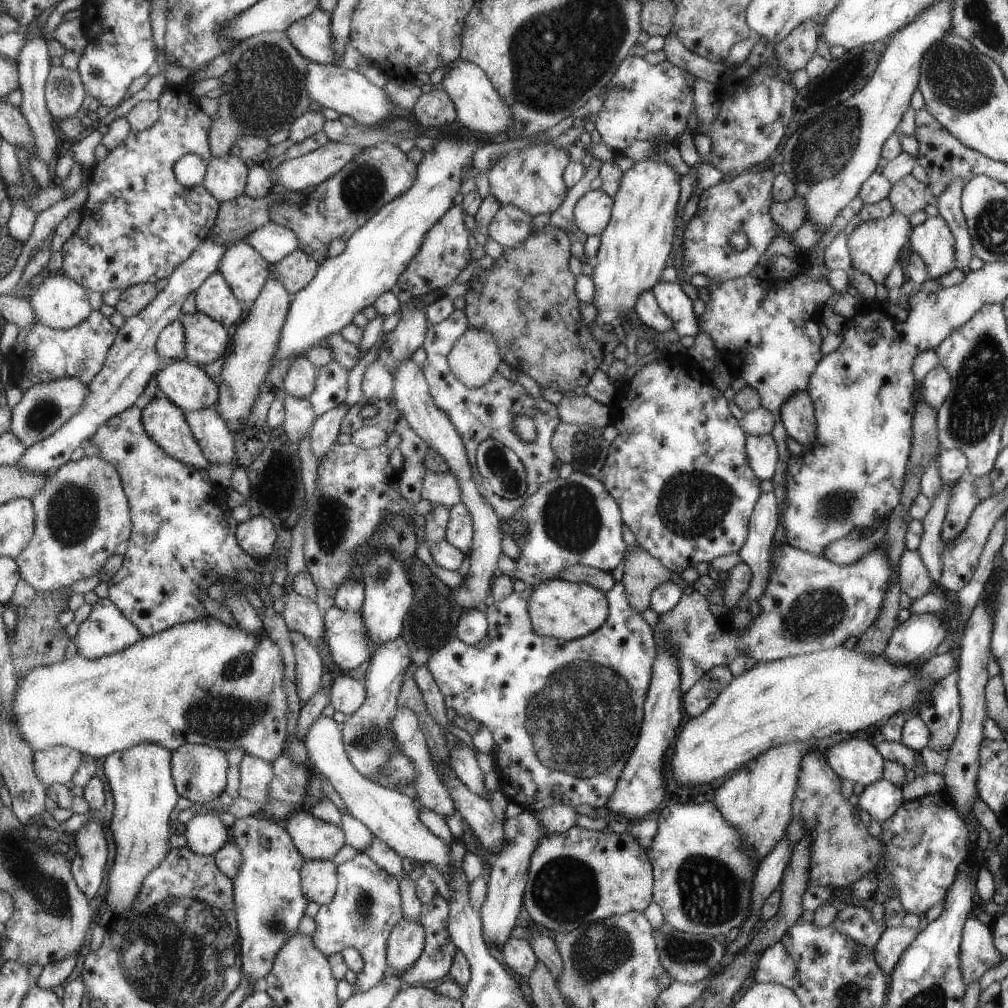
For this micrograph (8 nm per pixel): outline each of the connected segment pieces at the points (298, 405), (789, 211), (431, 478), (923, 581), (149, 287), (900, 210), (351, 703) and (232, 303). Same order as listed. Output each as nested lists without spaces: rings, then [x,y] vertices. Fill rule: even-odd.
[[[286,394],[283,402],[285,404],[286,420],[280,433],[293,446],[296,446],[302,440],[310,438],[313,426],[319,417],[315,413],[313,404],[307,398],[295,398],[295,396]]]
[[[794,194],[785,202],[774,202],[769,215],[785,233],[791,234],[807,221],[808,211],[805,209],[805,198]]]
[[[427,470],[423,478],[422,499],[425,504],[443,504],[454,508],[462,502],[461,484],[451,472],[433,473]]]
[[[904,550],[899,558],[896,572],[900,591],[911,600],[917,600],[929,592],[933,580],[929,578],[929,572],[916,550]]]
[[[143,283],[131,286],[122,292],[120,301],[115,306],[116,311],[125,320],[129,320],[145,310],[153,300],[157,299],[159,294],[155,284]]]
[[[907,174],[892,184],[887,198],[895,213],[909,217],[918,210],[929,210],[925,200],[927,194],[927,187]]]
[[[341,676],[332,686],[332,705],[338,712],[346,716],[353,715],[367,700],[364,680],[355,680],[349,676]]]
[[[220,271],[205,280],[195,298],[198,311],[223,323],[227,328],[241,318],[241,312],[245,309]]]

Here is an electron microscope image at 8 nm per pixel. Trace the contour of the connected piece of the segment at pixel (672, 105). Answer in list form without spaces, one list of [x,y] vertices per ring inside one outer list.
[[[623,58],[615,74],[605,86],[601,110],[597,113],[595,129],[601,136],[601,143],[617,154],[628,149],[629,142],[651,141],[657,136],[676,143],[687,126],[687,116],[693,107],[692,81],[687,72],[664,61],[648,64],[643,58]]]

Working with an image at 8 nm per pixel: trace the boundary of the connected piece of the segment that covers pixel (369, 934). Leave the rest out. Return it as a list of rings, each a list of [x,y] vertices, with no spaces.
[[[359,852],[355,858],[341,864],[338,868],[338,888],[333,902],[321,905],[320,911],[314,917],[317,924],[317,930],[312,935],[313,942],[325,956],[342,953],[342,950],[349,946],[357,948],[365,960],[365,968],[361,974],[357,975],[357,985],[359,991],[356,994],[362,994],[363,991],[370,990],[383,981],[383,976],[388,973],[388,943],[392,937],[393,930],[404,920],[404,911],[402,904],[402,889],[400,880],[389,874],[386,869],[377,865],[368,853]]]

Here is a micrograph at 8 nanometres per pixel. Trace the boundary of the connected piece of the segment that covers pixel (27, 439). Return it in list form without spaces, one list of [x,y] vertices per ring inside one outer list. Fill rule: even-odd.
[[[65,378],[37,384],[23,394],[21,401],[12,408],[11,431],[29,448],[55,434],[69,422],[71,413],[79,412],[89,394],[89,385],[83,384],[79,378]]]

